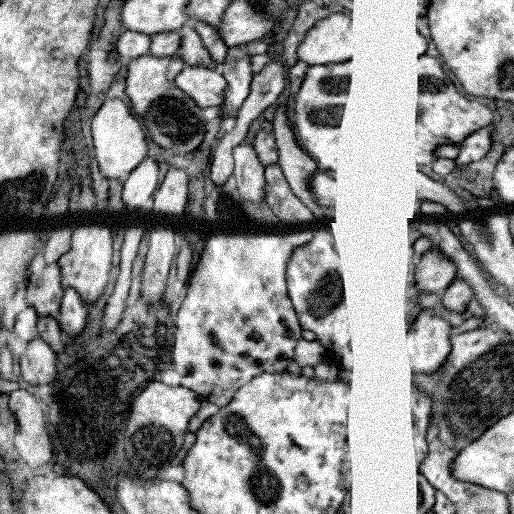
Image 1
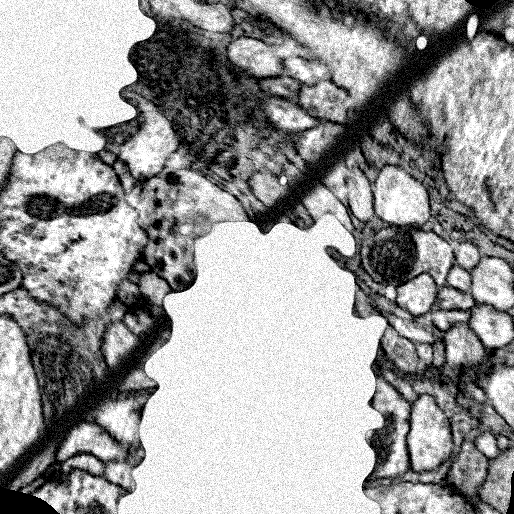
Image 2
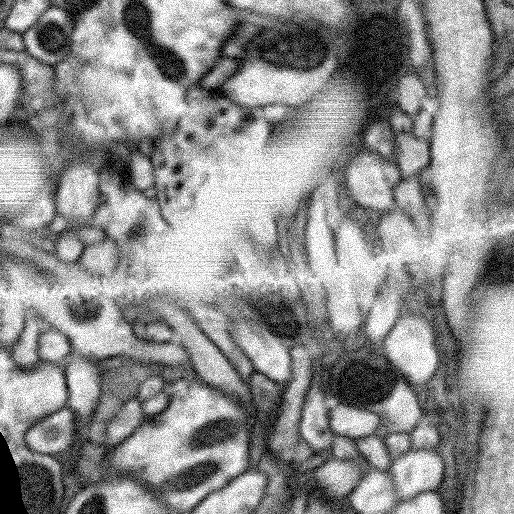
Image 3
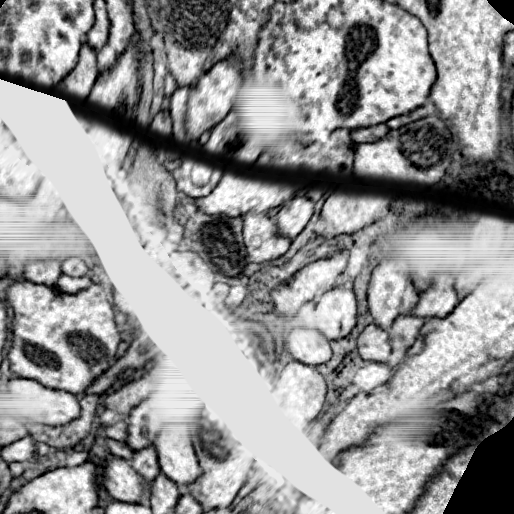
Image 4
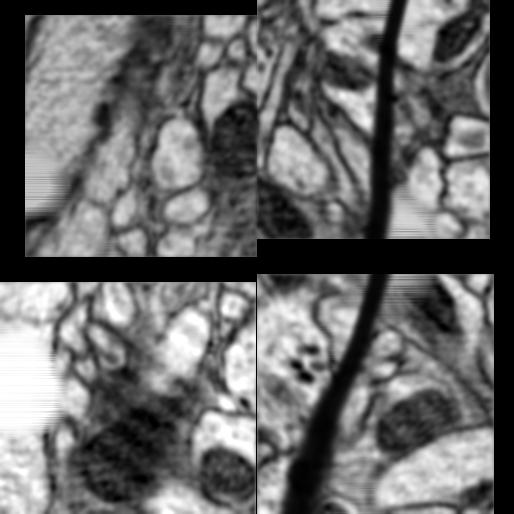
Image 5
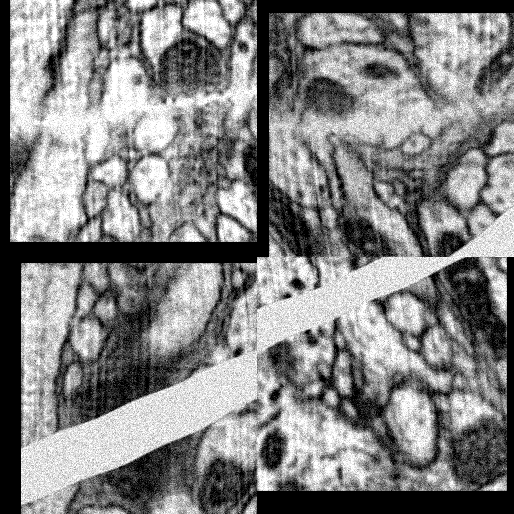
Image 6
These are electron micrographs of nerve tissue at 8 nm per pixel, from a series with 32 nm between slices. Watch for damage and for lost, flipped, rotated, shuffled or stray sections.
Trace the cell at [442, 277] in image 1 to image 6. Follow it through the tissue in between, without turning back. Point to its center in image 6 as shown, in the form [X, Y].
[408, 313]

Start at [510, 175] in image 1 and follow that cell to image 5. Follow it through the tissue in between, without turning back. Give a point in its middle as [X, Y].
[423, 179]

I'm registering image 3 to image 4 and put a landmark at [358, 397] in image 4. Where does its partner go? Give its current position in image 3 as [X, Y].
[446, 284]

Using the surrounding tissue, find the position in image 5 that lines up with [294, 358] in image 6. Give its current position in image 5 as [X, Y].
[296, 396]

